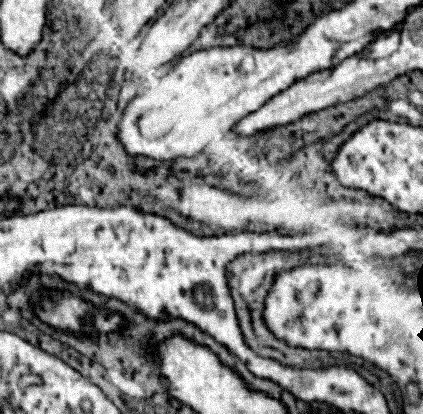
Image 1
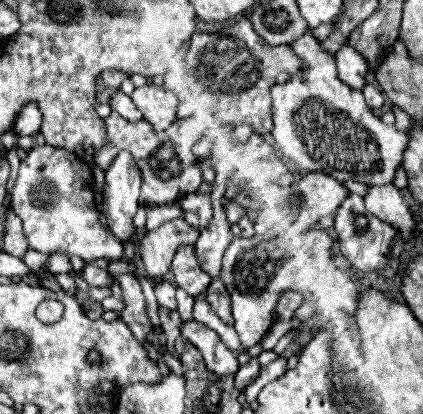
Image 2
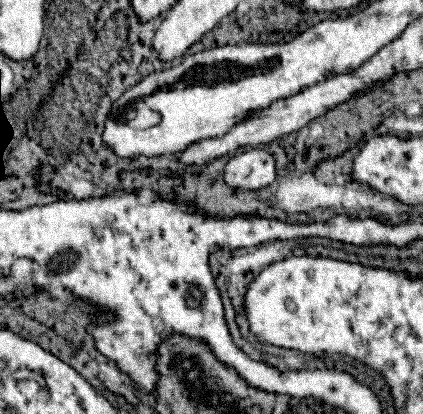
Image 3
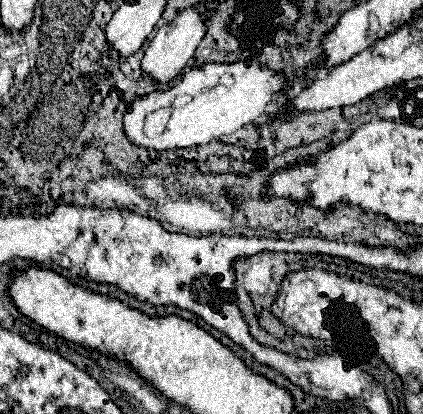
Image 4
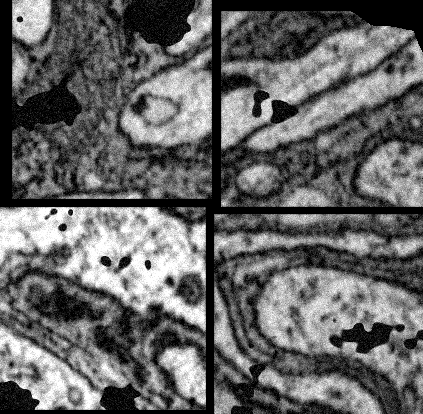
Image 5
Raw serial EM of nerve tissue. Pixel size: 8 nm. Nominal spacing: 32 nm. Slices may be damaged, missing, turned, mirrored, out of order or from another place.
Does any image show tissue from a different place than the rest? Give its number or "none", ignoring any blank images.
2

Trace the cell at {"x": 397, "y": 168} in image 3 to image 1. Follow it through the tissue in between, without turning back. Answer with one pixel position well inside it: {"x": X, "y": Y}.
{"x": 408, "y": 166}

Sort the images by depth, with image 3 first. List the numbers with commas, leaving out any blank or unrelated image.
3, 5, 1, 4

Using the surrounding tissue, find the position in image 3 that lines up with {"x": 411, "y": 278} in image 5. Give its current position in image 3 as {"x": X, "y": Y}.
{"x": 409, "y": 271}

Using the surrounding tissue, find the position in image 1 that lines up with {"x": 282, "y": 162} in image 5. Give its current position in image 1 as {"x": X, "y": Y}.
{"x": 267, "y": 149}

